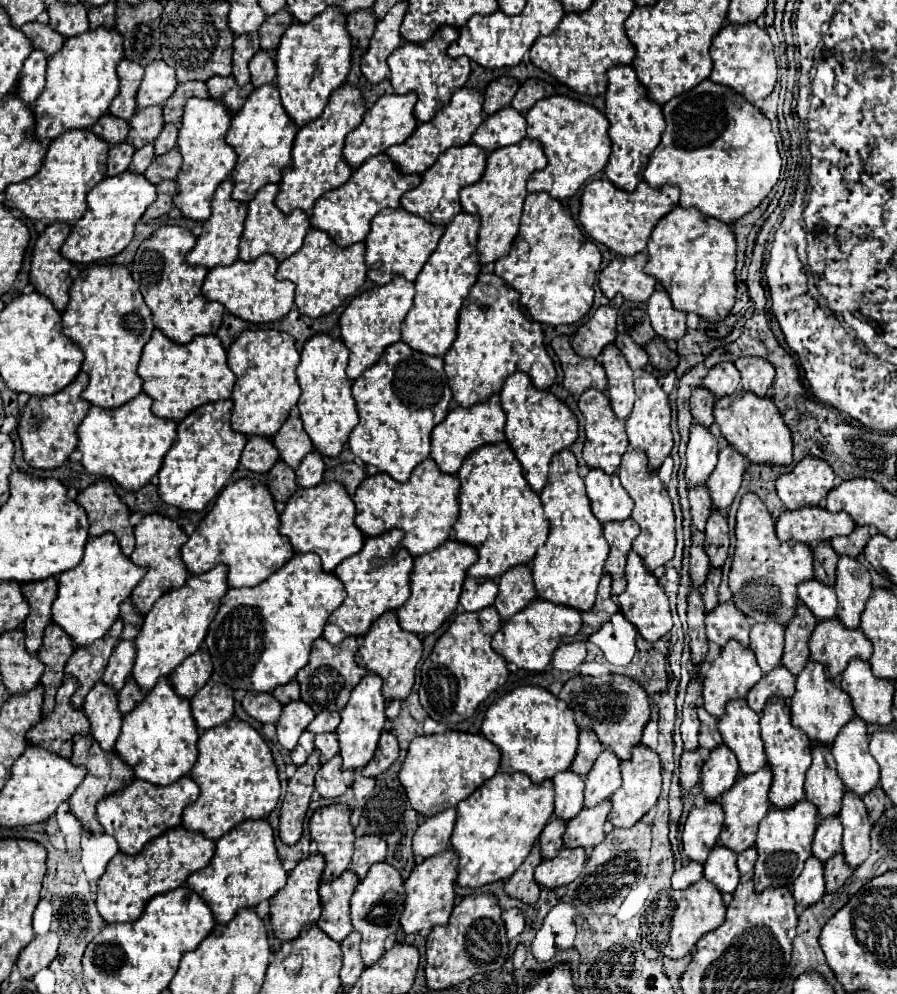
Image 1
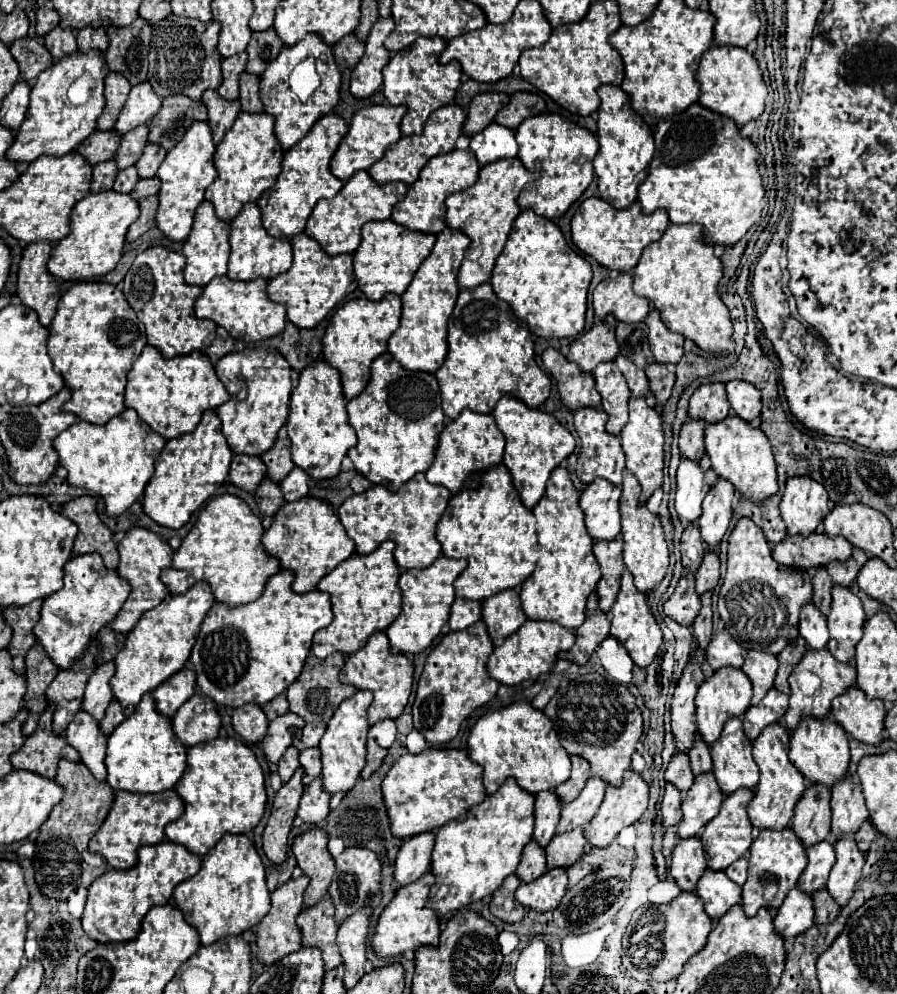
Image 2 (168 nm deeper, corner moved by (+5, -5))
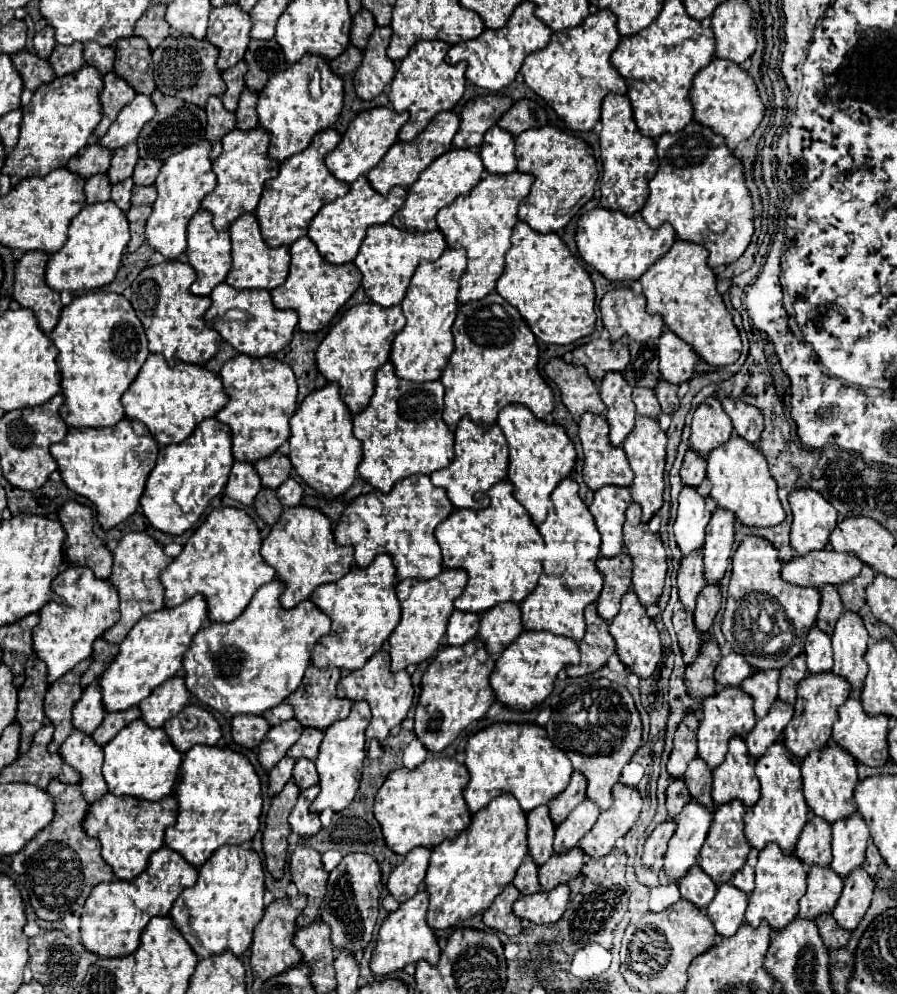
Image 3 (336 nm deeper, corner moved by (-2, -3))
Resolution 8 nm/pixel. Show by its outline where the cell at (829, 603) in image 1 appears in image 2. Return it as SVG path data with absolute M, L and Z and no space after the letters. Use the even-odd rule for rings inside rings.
M812 603L802 605L800 635L806 639L810 649L822 649L828 643L826 615L822 615L822 611L816 605L812 605Z

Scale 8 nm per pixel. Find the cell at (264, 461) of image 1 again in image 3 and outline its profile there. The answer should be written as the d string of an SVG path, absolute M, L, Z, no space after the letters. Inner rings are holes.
M235 463L225 487L225 495L243 505L253 505L253 499L259 491L261 491L261 481L257 479L257 471L253 471L253 465Z

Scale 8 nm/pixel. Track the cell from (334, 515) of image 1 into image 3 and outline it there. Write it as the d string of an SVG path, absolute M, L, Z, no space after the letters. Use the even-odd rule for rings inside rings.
M295 507L285 509L279 521L273 525L269 537L261 545L261 555L267 565L277 571L277 579L285 583L285 591L281 593L281 607L291 609L297 603L311 597L313 589L325 583L339 581L345 573L351 571L353 551L349 547L337 547L333 543L333 531L329 519L311 507Z

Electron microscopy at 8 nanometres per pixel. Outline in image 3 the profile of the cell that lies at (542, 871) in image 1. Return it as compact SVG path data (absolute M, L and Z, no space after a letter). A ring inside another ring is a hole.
M561 885L553 891L539 891L533 895L523 895L513 903L513 913L519 919L527 919L537 925L549 925L557 923L569 901L569 887Z

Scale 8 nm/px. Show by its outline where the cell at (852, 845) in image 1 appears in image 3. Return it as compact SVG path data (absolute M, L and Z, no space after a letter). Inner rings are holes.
M859 867L855 875L849 875L849 879L845 879L843 883L845 887L841 899L837 901L833 917L841 929L855 931L871 905L875 883L873 879L869 879L869 875L865 875L863 867Z

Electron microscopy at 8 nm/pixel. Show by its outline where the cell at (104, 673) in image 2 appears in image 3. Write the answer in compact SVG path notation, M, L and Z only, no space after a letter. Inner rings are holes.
M91 683L81 699L75 703L73 707L73 729L83 731L85 735L91 735L103 721L105 717L105 709L101 707L101 693L97 683Z

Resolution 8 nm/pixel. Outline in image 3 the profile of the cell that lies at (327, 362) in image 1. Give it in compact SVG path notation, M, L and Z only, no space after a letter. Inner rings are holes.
M327 383L323 389L313 391L311 395L305 397L305 401L297 409L297 413L291 417L289 449L291 449L289 451L289 459L291 459L291 465L295 467L297 475L305 481L305 485L315 489L319 495L327 495L329 493L333 497L339 497L353 485L353 481L357 479L357 467L361 463L361 443L357 443L357 439L353 435L351 413L345 407L345 403L341 401L337 383Z

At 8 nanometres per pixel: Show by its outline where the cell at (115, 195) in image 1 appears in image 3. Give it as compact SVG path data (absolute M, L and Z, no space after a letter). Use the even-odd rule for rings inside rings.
M113 203L85 205L69 225L69 239L61 251L51 255L47 263L45 283L55 291L91 291L109 285L121 265L123 251L129 243L129 221L125 213Z

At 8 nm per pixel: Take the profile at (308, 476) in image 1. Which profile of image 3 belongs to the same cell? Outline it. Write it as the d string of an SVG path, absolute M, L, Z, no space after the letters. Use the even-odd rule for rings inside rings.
M287 479L281 487L279 487L279 501L285 507L297 507L303 499L303 487L295 481L295 479Z

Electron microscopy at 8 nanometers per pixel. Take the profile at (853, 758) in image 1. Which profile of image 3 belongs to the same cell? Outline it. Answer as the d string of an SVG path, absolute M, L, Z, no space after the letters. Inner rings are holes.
M853 813L849 823L833 825L833 871L845 879L865 861L865 849L869 845L869 829L861 823L861 815Z

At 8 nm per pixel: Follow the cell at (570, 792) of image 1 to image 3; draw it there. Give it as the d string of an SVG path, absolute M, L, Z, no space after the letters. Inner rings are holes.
M537 807L527 815L527 847L535 865L543 865L553 855L555 825L549 819L547 807Z

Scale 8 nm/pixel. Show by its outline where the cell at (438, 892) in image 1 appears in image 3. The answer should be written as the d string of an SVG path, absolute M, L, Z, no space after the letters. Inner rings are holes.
M419 891L411 901L401 905L397 911L389 913L389 917L383 921L379 935L377 935L377 943L375 943L375 953L373 953L371 965L369 965L375 975L389 975L389 973L403 969L409 963L417 963L421 959L427 961L429 965L439 963L441 951L439 951L435 933L429 931L429 927L425 927L427 903L429 903L427 891Z

